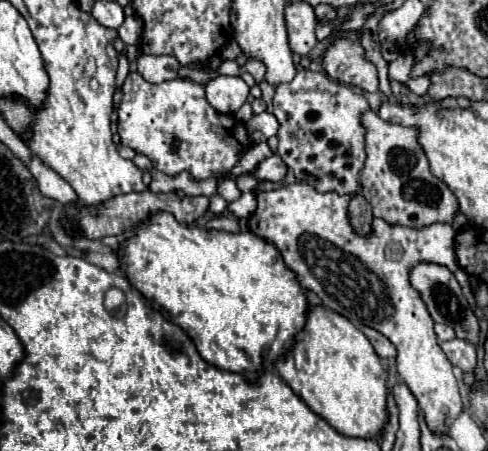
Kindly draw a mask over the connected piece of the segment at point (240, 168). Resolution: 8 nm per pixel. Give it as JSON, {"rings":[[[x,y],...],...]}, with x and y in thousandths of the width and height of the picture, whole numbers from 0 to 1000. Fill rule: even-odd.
{"rings":[[[535,315],[535,319],[518,319],[514,328],[506,328],[502,337],[494,337],[490,346],[490,359],[482,364],[477,377],[469,377],[465,386],[457,386],[461,395],[477,395],[477,390],[490,390],[490,386],[502,386],[502,381],[514,381],[514,373],[523,373],[543,346],[559,341],[547,324],[547,315]]]}

